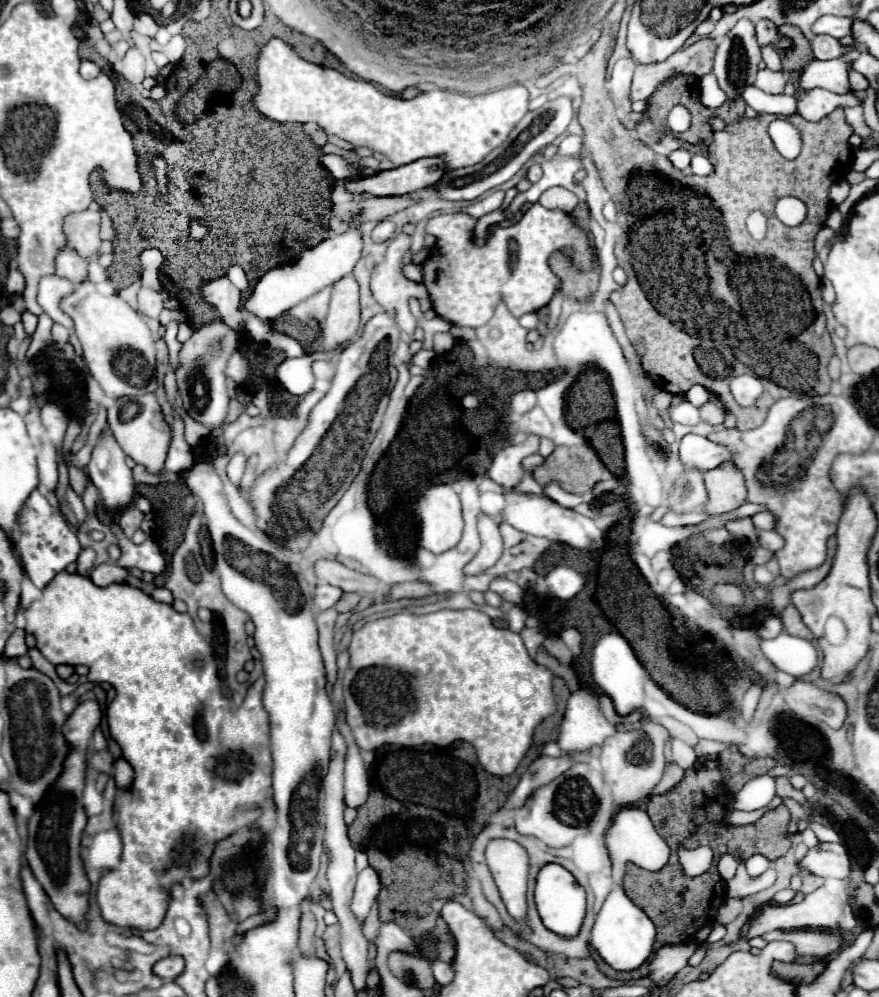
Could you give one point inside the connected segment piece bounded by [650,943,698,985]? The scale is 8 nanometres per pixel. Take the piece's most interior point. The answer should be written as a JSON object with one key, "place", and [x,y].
{"place":[669,960]}

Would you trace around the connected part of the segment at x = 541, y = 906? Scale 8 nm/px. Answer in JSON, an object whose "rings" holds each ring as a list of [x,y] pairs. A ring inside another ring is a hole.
{"rings":[[[550,863],[540,869],[538,879],[536,879],[536,891],[534,891],[534,901],[538,907],[538,913],[542,917],[542,923],[554,931],[556,935],[564,939],[574,939],[582,927],[584,913],[586,913],[586,893],[574,879],[570,871],[566,871],[562,865]]]}

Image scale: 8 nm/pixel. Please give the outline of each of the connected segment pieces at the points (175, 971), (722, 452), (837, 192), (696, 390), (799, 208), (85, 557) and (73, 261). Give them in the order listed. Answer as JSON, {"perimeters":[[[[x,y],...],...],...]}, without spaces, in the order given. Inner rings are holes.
{"perimeters":[[[[168,955],[154,965],[154,973],[166,981],[174,981],[184,971],[184,959],[180,955]]],[[[686,435],[680,441],[680,461],[686,469],[708,471],[728,459],[730,459],[730,453],[722,445],[716,445],[706,437]]],[[[846,181],[834,183],[832,189],[830,189],[830,199],[832,199],[832,203],[834,203],[834,205],[840,205],[840,203],[848,197],[848,189],[850,189],[850,185],[848,185]]],[[[694,385],[694,387],[686,393],[686,399],[688,399],[694,407],[702,407],[704,403],[710,401],[710,393],[708,393],[702,385]]],[[[782,197],[776,203],[776,215],[784,225],[800,225],[806,217],[806,205],[796,197]]],[[[82,549],[82,551],[80,551],[80,557],[78,557],[78,561],[76,561],[76,565],[78,565],[76,573],[88,577],[90,571],[92,571],[92,563],[94,563],[94,551],[92,551],[92,549]]],[[[64,247],[56,255],[56,275],[70,279],[72,283],[80,283],[88,277],[88,259],[82,257],[76,249]]]]}

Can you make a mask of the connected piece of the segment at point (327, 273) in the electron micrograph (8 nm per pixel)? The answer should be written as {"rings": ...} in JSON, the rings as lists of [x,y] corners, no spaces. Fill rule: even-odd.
{"rings":[[[354,219],[346,233],[324,239],[320,245],[316,245],[312,249],[304,249],[294,261],[280,263],[280,265],[272,267],[270,271],[266,271],[260,277],[260,281],[256,283],[250,297],[246,299],[244,311],[256,315],[260,321],[270,323],[270,321],[278,319],[282,313],[296,307],[298,303],[306,301],[308,297],[316,295],[324,287],[336,283],[344,275],[348,275],[354,269],[356,261],[360,259],[360,251],[362,251],[362,239],[358,233],[358,225],[360,225],[360,221]]]}

